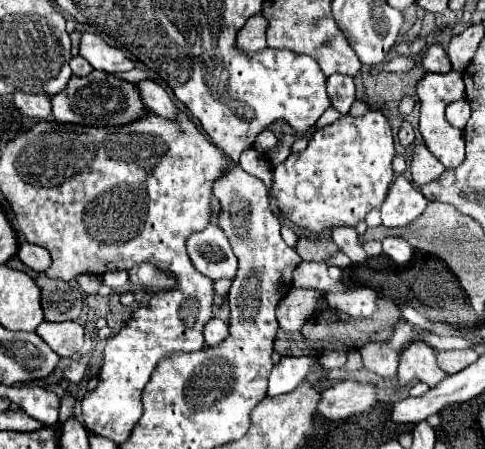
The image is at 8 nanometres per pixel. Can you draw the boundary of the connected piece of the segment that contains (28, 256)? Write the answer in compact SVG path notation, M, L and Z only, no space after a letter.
M29 242L19 244L17 256L25 266L29 266L35 272L45 272L51 266L49 252L43 246L37 246L37 244L29 244Z

